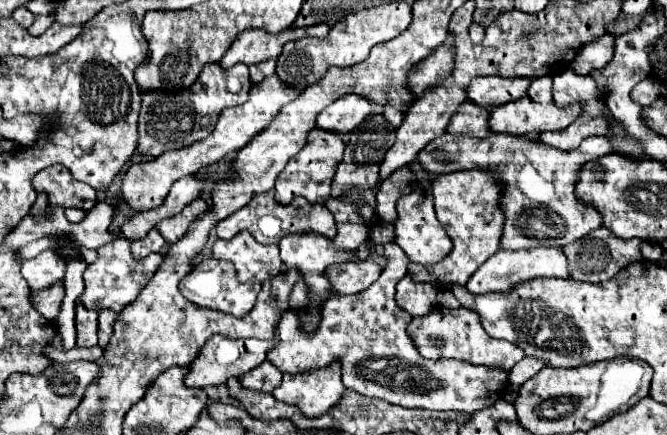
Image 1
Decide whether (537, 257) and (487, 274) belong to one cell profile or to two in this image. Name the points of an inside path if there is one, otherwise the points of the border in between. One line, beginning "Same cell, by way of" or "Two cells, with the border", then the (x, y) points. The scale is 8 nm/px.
Same cell, by way of (511, 264)

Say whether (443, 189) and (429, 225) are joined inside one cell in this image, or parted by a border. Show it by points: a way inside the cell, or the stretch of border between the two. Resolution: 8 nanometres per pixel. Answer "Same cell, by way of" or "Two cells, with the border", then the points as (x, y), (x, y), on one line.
Two cells, with the border (428, 265), (441, 261), (449, 254), (452, 248), (451, 239), (447, 236), (445, 229), (437, 220), (435, 214), (431, 180)

